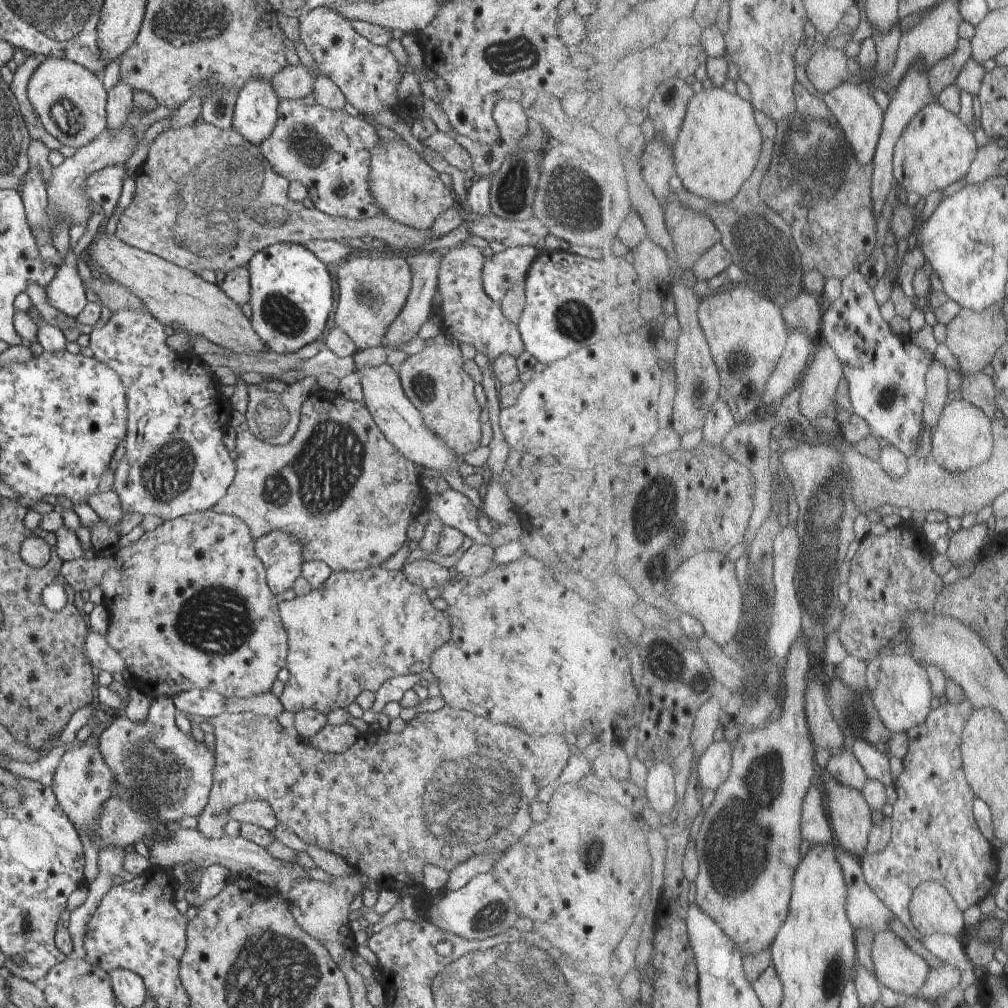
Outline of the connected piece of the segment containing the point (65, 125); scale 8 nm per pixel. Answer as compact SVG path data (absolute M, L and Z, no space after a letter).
M48 57L27 84L27 97L44 128L66 146L79 149L107 130L107 91L100 75L70 59Z

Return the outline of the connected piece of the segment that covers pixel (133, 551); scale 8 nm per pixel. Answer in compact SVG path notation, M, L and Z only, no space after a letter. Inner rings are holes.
M213 509L186 514L174 520L164 521L158 528L145 532L136 542L128 546L107 546L107 548L112 549L109 552L114 551L114 553L91 559L86 559L83 556L83 549L76 532L63 526L55 532L55 535L57 555L63 560L60 574L62 580L66 581L76 593L84 592L84 590L89 591L92 587L99 587L102 590L104 604L110 613L106 638L110 642L110 646L120 653L131 671L131 687L138 689L151 700L160 695L172 698L174 695L192 689L210 689L228 699L243 699L270 692L278 672L287 664L288 637L281 621L278 596L268 586L263 562L255 553L255 540L250 534L248 525L243 520L226 513L217 513Z

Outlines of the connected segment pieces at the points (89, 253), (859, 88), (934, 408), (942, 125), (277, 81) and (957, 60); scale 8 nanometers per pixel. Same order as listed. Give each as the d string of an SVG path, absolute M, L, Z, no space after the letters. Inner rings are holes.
M105 231L95 236L82 255L88 259L88 265L97 269L114 289L121 284L132 294L136 294L145 304L146 310L166 327L172 326L176 331L201 334L210 342L238 354L267 350L263 340L253 329L251 320L242 313L241 306L226 296L220 287L207 282L191 270L142 251ZM114 280L116 283L113 283Z
M807 65L800 67L800 80L802 80L804 74L806 74L804 84L813 93L822 96L822 98L828 101L830 108L836 113L838 120L849 134L849 138L853 140L853 144L860 153L860 160L863 164L867 165L874 162L887 120L887 112L884 112L884 108L880 106L880 102L856 79L851 78L831 93L820 93L814 82L810 80Z
M935 360L928 371L927 383L929 395L927 398L926 418L928 426L938 426L946 410L950 398L950 370L941 360Z
M941 102L932 103L916 116L910 128L902 135L895 154L895 175L903 189L915 191L927 198L934 191L945 189L956 180L968 176L980 150L976 134L959 114L952 112Z
M288 64L271 78L270 83L280 101L291 101L306 98L312 92L314 79L303 65Z
M962 37L958 50L934 66L931 72L931 81L938 96L956 83L958 76L962 74L962 70L966 68L966 64L973 59L973 56L973 40Z

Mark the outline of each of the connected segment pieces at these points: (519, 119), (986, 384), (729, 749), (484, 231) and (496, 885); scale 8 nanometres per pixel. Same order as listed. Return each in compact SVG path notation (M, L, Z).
M502 98L498 101L493 108L493 119L498 127L501 143L509 146L519 144L520 137L527 131L529 118L517 98Z
M986 372L977 375L966 375L962 384L964 399L982 407L991 417L998 406L998 387L995 377L988 376Z
M715 742L698 766L699 779L704 787L718 792L731 779L735 763L736 745L730 742Z
M490 212L467 222L471 234L488 242L496 241L506 247L536 246L548 233L547 225L535 216L527 221L513 221Z
M492 872L474 876L458 890L448 890L439 903L428 910L428 921L438 928L454 935L480 941L512 931L518 918L520 914L515 902Z

